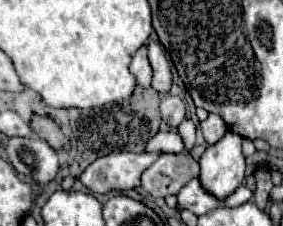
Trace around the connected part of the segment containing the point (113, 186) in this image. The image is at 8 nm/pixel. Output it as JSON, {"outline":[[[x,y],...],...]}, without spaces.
{"outline":[[[117,152],[97,158],[87,170],[79,176],[83,186],[87,186],[93,194],[107,194],[111,190],[129,190],[141,184],[141,170],[149,168],[161,152],[149,154],[133,154],[133,152]]]}

